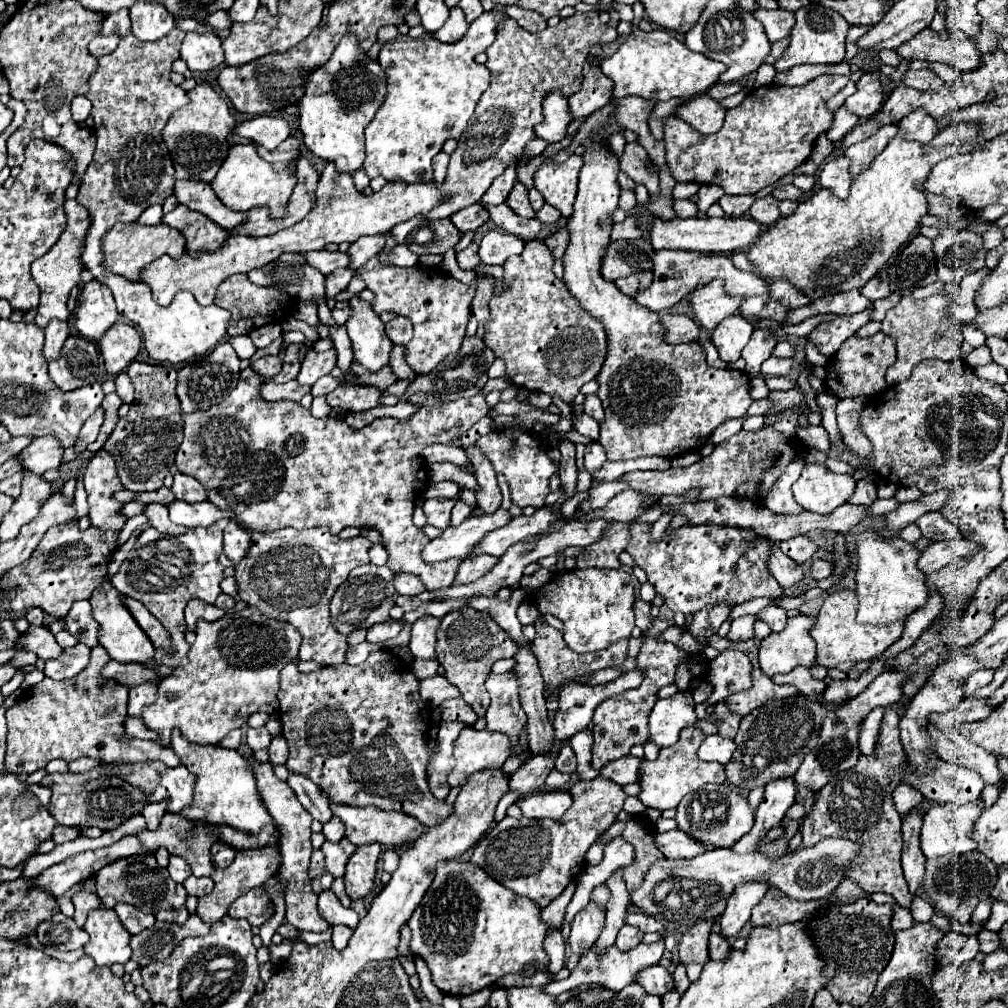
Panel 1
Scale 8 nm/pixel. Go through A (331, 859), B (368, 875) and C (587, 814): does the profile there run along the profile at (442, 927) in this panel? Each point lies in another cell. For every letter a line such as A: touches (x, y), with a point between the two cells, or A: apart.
A: apart
B: apart
C: touches (505, 885)

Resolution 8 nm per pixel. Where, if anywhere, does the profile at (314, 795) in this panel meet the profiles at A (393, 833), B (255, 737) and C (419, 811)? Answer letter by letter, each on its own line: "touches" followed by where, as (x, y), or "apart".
A: touches (329, 807)
B: apart
C: touches (312, 781)

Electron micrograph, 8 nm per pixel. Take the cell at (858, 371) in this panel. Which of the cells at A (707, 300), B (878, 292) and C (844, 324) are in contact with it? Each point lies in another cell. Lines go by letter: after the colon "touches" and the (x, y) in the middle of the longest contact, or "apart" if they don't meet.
A: apart
B: apart
C: touches (842, 343)

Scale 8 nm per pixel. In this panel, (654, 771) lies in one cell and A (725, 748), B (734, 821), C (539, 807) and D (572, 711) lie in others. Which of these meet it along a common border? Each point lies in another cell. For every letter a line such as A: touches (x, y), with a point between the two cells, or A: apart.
A: touches (703, 759)
B: touches (698, 788)
C: apart
D: apart

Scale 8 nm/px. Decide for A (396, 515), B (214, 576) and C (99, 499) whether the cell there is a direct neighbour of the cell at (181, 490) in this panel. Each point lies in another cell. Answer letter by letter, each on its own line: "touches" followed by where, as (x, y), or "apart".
A: touches (198, 481)
B: apart
C: apart

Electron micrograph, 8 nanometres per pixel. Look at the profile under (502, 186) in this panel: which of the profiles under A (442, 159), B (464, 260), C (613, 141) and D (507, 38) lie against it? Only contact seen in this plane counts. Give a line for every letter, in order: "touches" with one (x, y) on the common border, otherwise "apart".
A: apart
B: apart
C: apart
D: touches (496, 177)

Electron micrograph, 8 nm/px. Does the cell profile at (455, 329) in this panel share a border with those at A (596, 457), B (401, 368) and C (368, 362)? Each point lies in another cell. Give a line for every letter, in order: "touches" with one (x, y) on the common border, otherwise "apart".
A: apart
B: touches (408, 363)
C: touches (372, 309)

